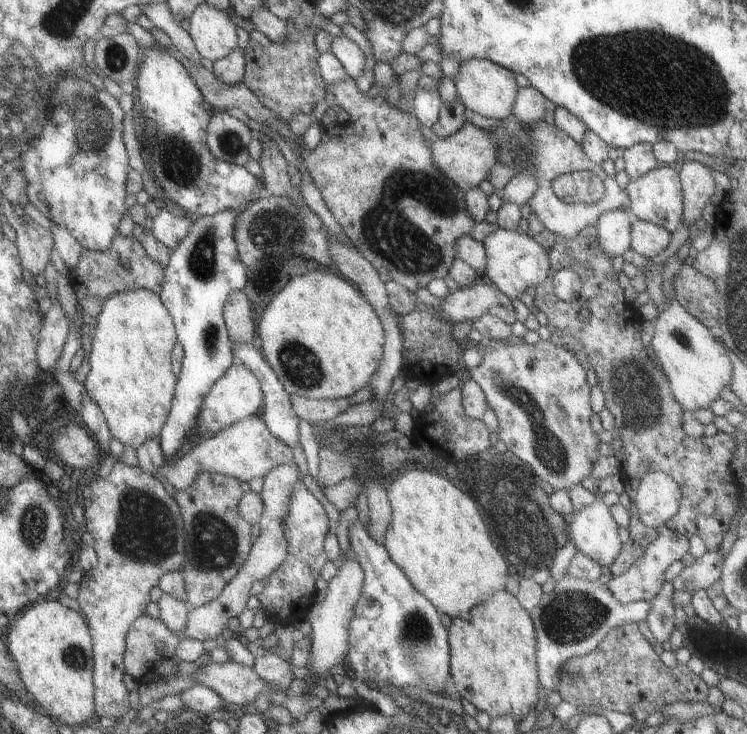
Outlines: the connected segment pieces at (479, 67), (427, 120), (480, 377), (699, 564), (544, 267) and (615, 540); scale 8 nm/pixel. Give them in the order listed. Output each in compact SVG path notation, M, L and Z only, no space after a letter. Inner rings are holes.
M471 59L459 65L459 72L453 80L459 101L470 110L486 116L506 120L511 117L512 107L519 93L515 73L488 59Z
M422 75L419 79L421 86L420 94L414 100L413 113L420 119L420 122L428 128L440 120L444 106L438 80L430 76Z
M484 339L480 343L476 343L482 352L482 359L478 366L474 366L469 370L464 370L464 375L476 382L478 386L484 391L488 406L492 408L494 414L497 416L499 428L499 439L507 446L507 450L514 456L517 456L522 462L529 464L534 472L541 478L552 485L555 491L560 489L569 489L571 486L578 485L586 477L590 476L592 465L598 460L599 452L598 445L600 441L598 435L590 427L590 416L593 411L590 407L590 387L586 384L586 369L578 362L578 359L573 356L568 350L565 350L561 346L552 344L552 341L539 341L536 344L528 344L523 341L520 344L503 343L502 341L490 341Z
M718 549L706 551L694 564L686 565L686 568L671 580L674 590L691 588L696 592L710 586L720 578L724 559L725 557L718 553Z
M498 227L482 243L486 251L486 264L482 278L499 287L508 298L518 298L524 290L531 291L549 276L549 258L543 246L528 234Z
M600 499L575 511L574 519L566 528L569 538L577 546L577 550L596 561L602 567L610 567L623 548L624 544L619 539L618 529L619 526L612 518L609 506Z

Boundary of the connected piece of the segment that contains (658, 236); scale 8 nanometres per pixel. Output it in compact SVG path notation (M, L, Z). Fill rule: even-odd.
M635 218L631 224L631 247L646 258L654 258L670 243L672 233L657 224Z

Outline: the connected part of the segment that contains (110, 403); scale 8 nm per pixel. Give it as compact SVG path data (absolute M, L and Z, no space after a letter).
M150 289L124 291L112 295L104 303L90 356L91 373L84 384L87 392L106 413L113 435L124 446L138 450L151 438L162 438L177 397L179 375L174 371L173 362L175 348L179 343L175 318L156 291Z

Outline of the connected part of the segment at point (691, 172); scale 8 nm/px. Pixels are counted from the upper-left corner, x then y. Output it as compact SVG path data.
M688 161L680 168L679 179L683 188L684 208L681 224L691 228L702 218L702 210L710 203L715 192L712 169L697 161Z

